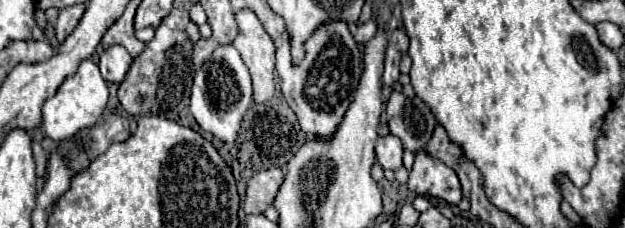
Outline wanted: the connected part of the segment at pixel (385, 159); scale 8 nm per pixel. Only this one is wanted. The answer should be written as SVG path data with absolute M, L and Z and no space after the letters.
M388 134L384 138L378 138L376 142L376 162L384 170L398 170L402 166L402 142Z

